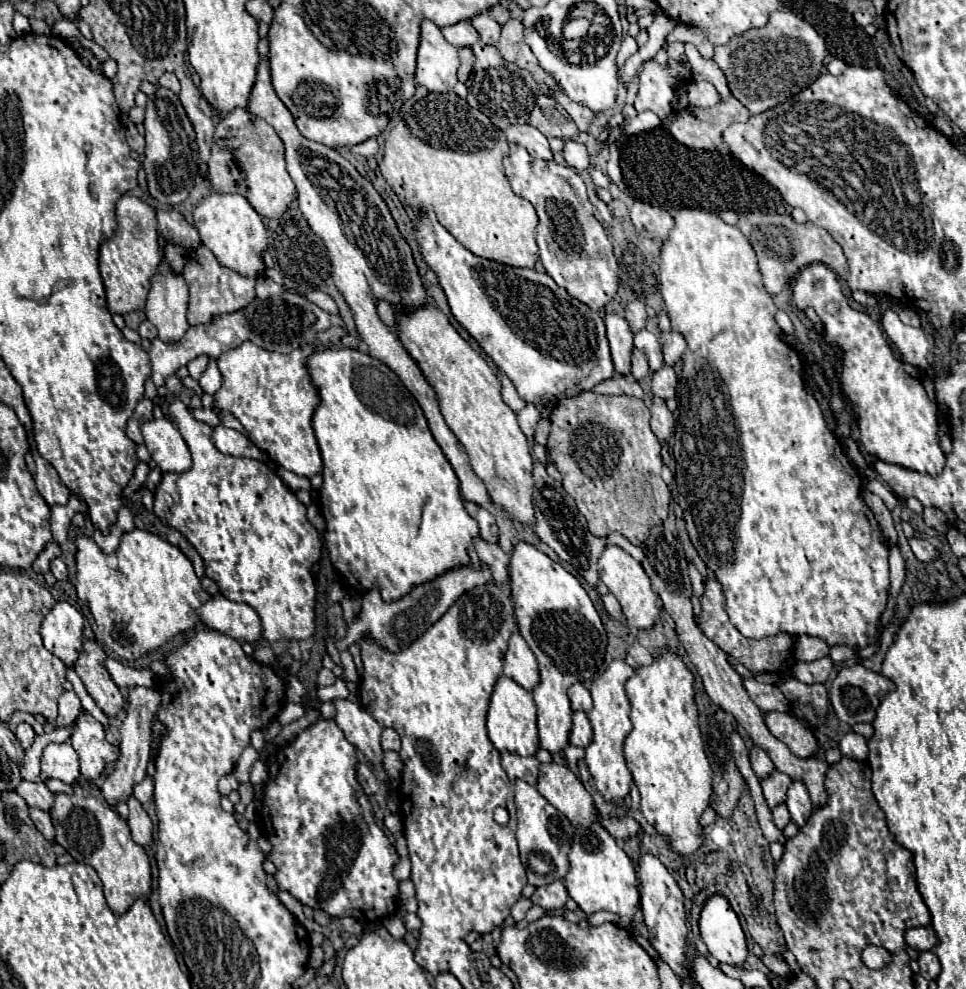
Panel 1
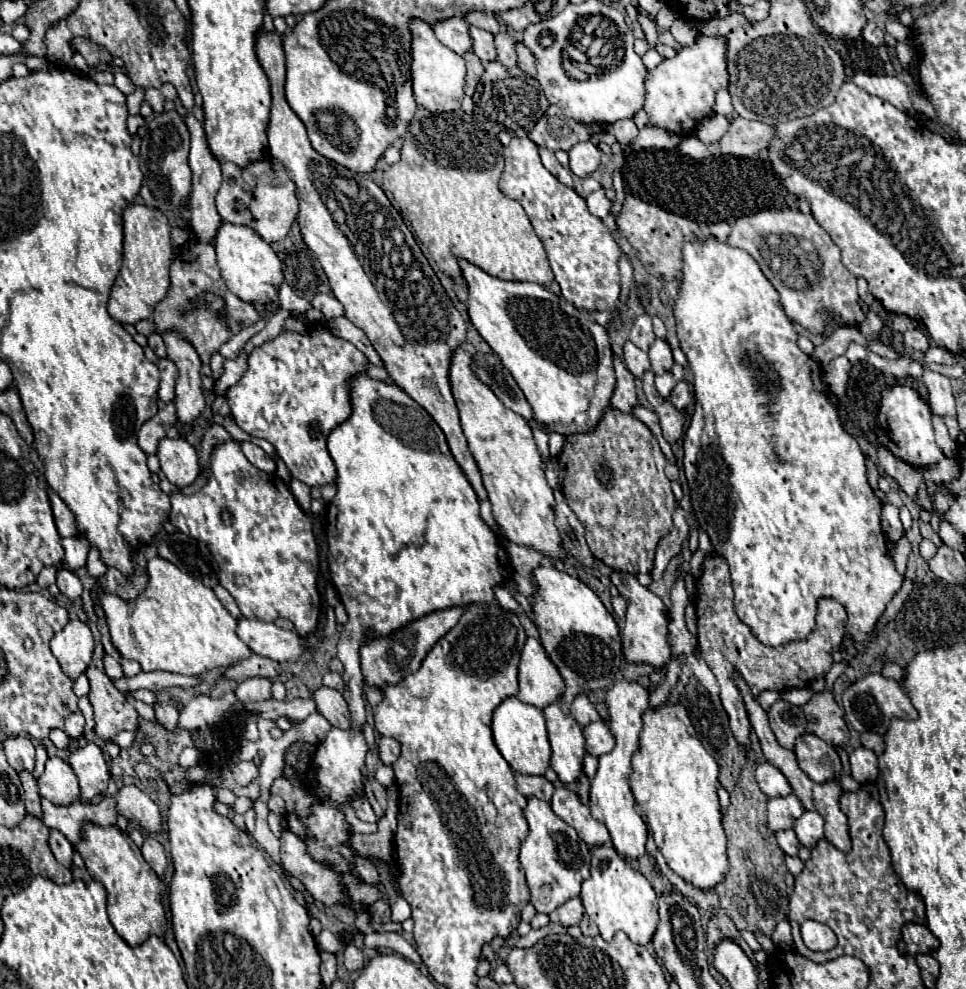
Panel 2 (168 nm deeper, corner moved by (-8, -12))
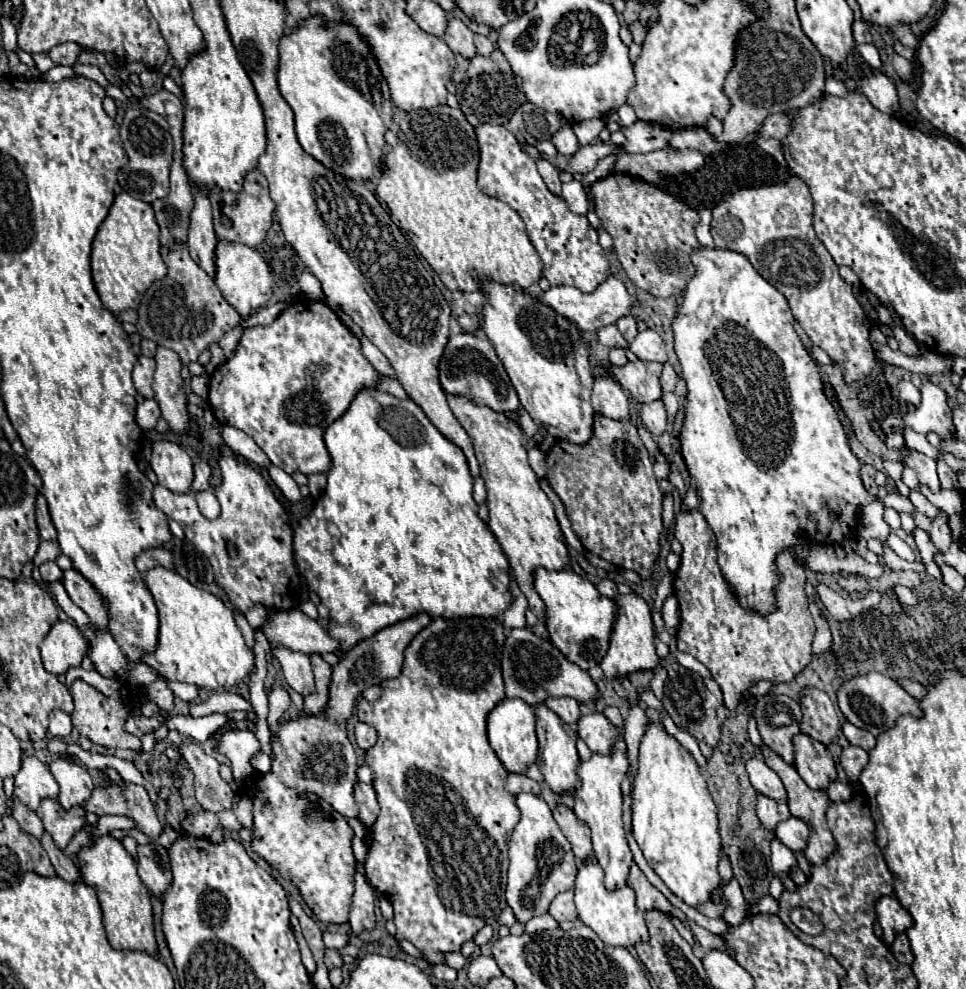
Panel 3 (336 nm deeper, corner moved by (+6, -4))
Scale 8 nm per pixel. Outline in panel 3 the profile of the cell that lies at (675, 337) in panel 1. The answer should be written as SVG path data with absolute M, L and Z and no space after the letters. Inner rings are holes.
M627 362L623 368L613 366L607 370L633 398L639 402L653 402L661 398L661 385L659 378L663 364L658 362Z

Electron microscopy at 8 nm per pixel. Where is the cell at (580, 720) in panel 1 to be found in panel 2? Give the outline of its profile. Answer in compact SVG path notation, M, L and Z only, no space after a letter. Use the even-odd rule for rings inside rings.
M603 720L593 722L593 724L587 724L583 728L583 734L585 734L585 740L587 740L587 752L589 754L603 756L603 754L607 754L607 752L613 750L615 736L611 734L609 726Z

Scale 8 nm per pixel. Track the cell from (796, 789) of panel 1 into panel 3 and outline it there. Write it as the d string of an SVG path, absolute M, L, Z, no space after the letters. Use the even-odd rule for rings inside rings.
M791 816L787 820L783 820L781 824L777 824L775 828L775 836L793 852L797 850L805 850L807 840L809 840L809 826L803 818Z

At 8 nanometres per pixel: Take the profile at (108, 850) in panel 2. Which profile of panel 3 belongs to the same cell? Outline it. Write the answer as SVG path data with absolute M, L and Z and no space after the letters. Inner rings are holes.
M109 834L97 836L93 838L91 846L83 846L79 850L77 862L83 882L97 892L109 944L117 950L143 950L149 954L157 954L151 894L137 876L137 864L133 856L125 850L125 846Z

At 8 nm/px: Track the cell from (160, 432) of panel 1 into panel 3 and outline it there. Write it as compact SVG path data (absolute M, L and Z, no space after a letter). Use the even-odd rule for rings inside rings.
M169 440L153 442L149 464L161 486L179 494L189 490L193 480L193 462L179 444Z

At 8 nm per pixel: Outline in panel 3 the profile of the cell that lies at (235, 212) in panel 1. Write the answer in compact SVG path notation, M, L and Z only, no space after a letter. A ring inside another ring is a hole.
M217 240L215 248L215 284L221 290L223 298L241 314L247 316L253 310L265 306L273 294L273 276L263 256L245 244L233 244L229 240Z

